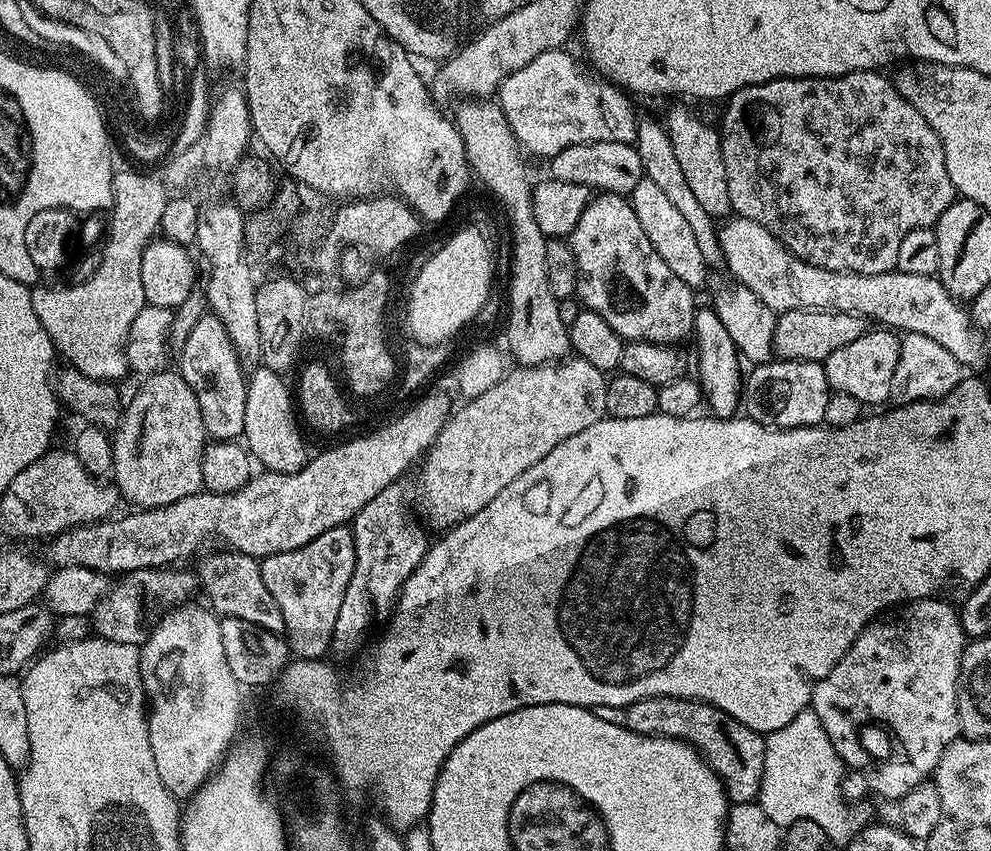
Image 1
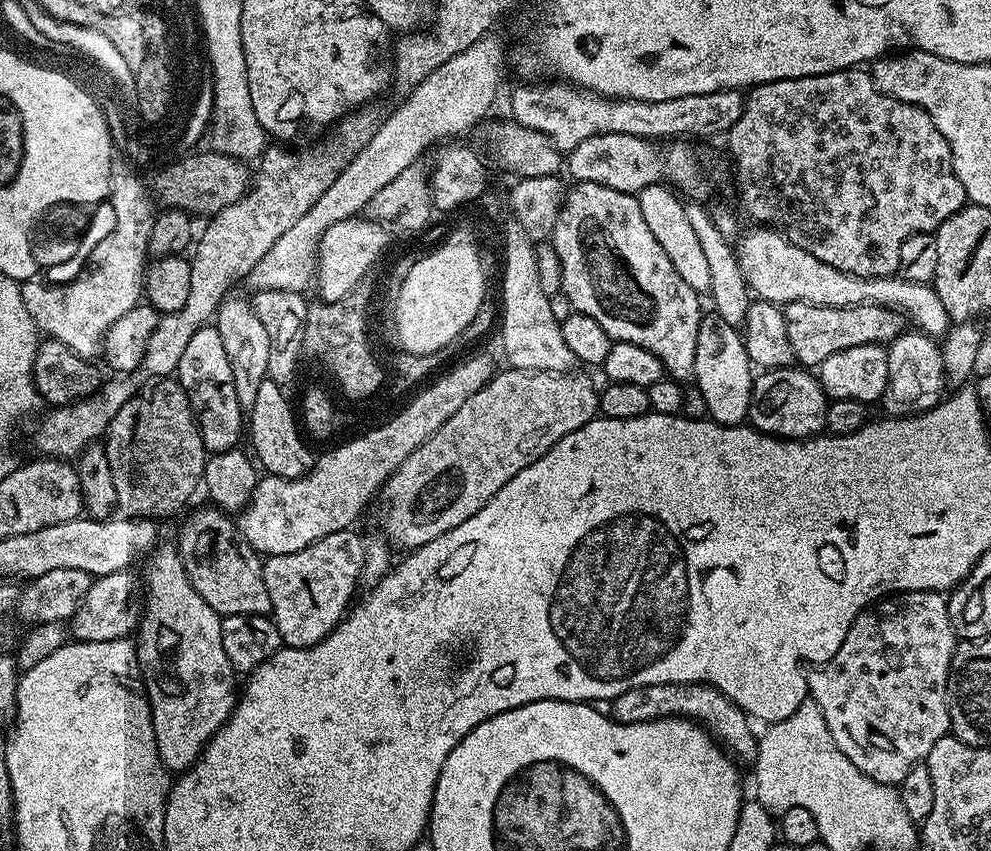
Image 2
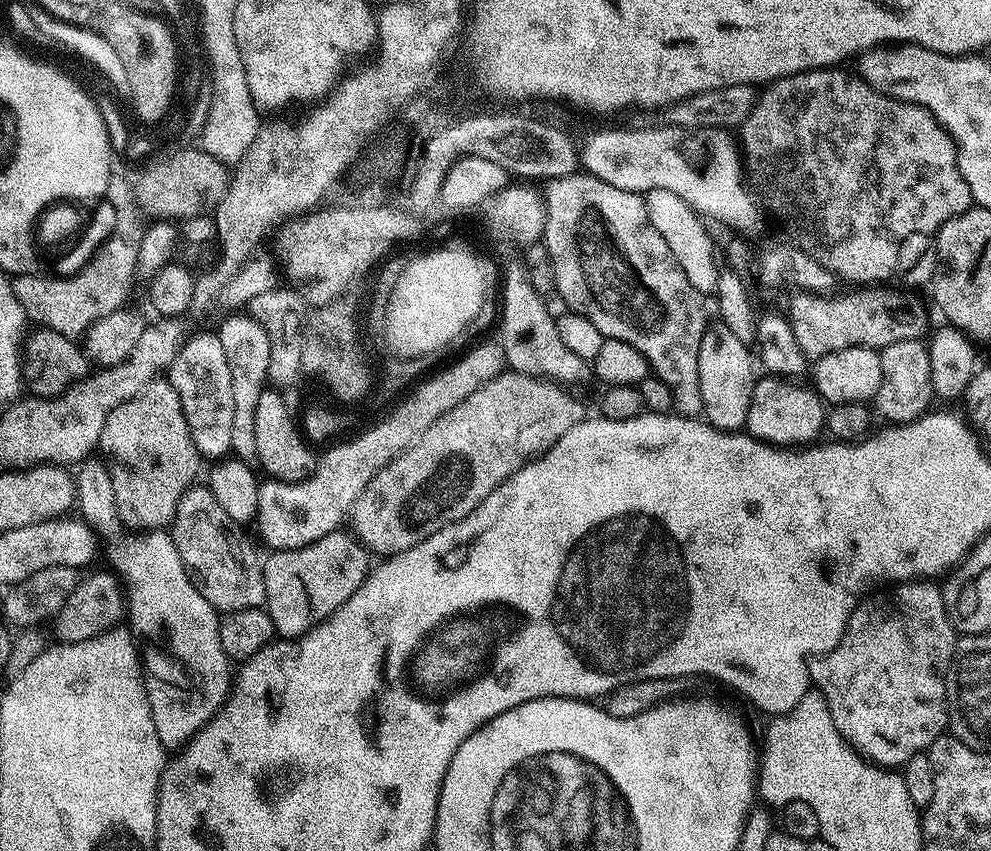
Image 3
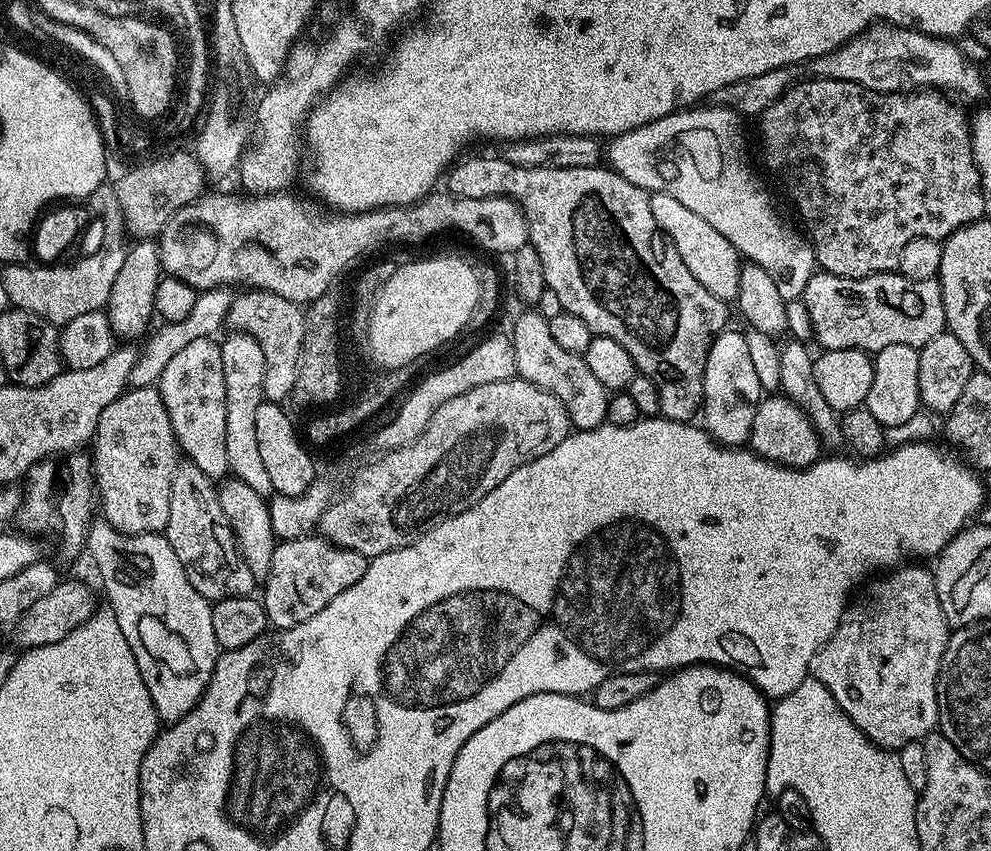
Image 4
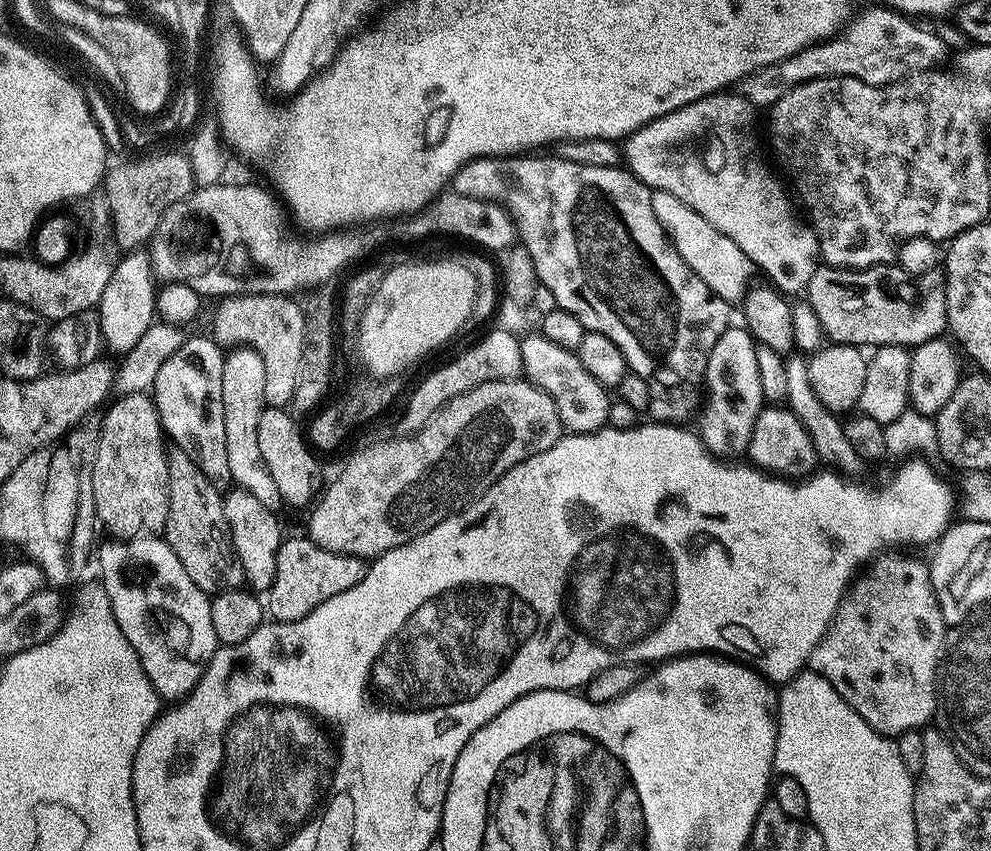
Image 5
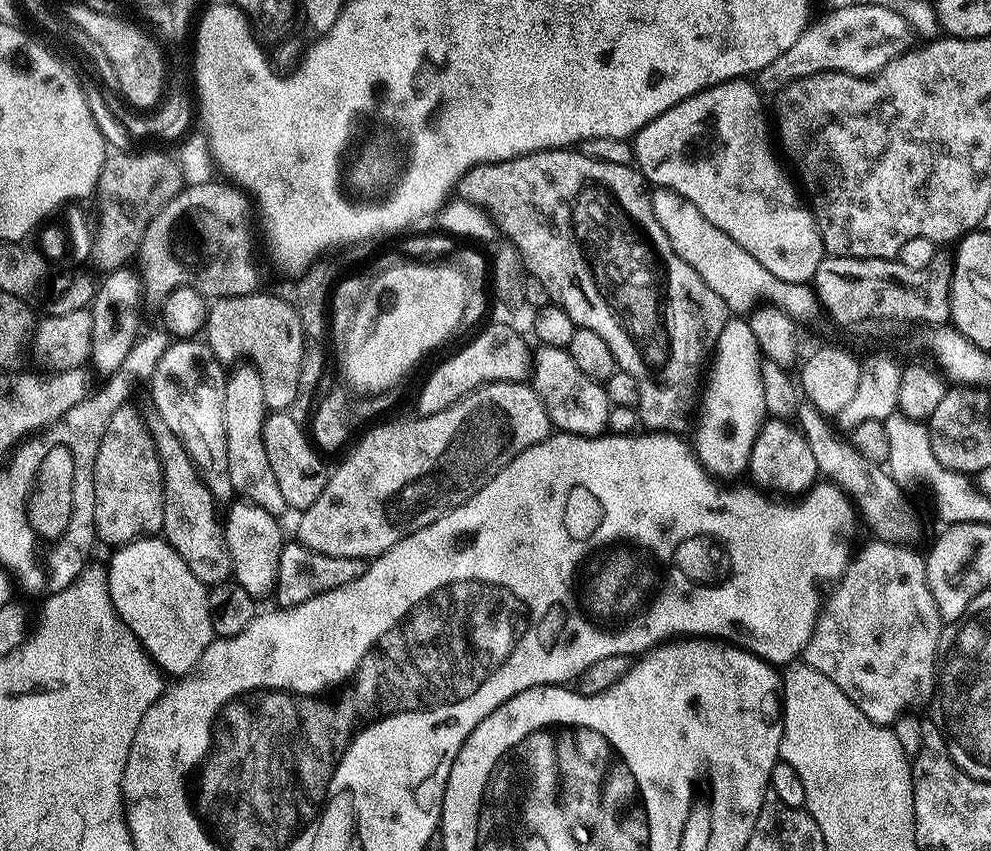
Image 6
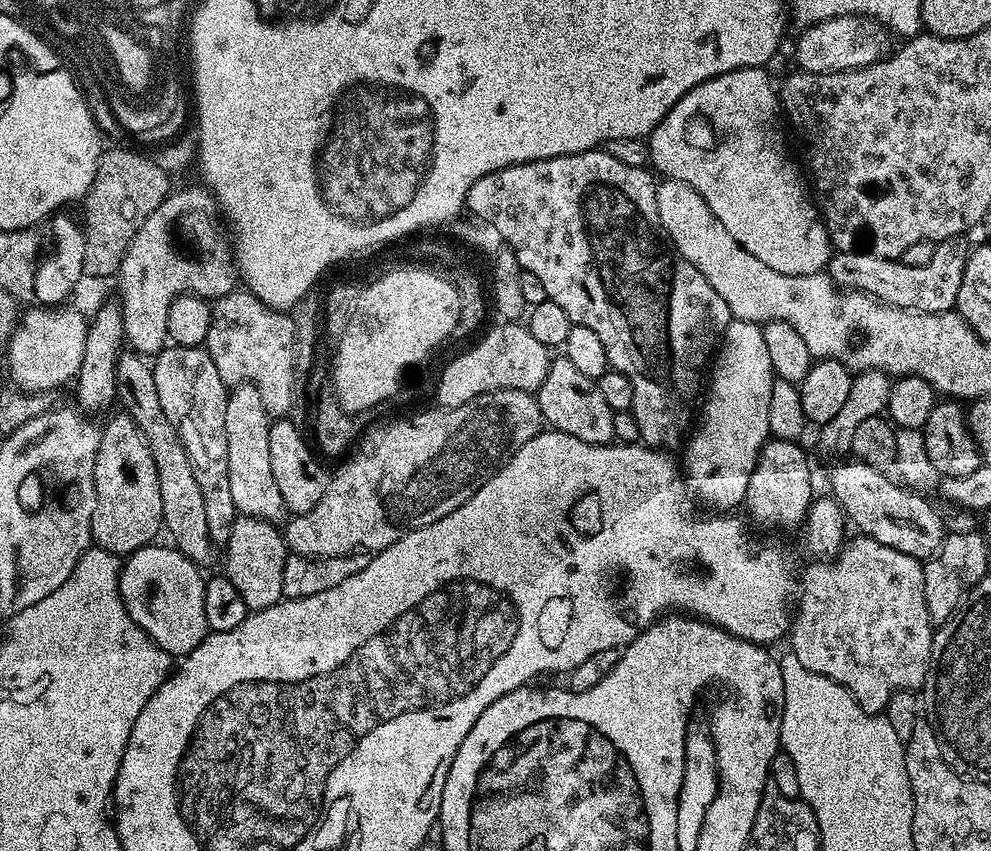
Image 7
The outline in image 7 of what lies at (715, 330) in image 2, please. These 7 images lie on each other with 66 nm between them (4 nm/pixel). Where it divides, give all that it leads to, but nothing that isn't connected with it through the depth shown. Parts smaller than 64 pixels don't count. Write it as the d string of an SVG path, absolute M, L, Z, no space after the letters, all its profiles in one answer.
M733 318L715 353L710 376L711 372L712 381L706 384L706 399L698 412L696 433L694 428L683 449L682 476L687 491L696 492L695 499L709 504L712 507L709 509L736 510L744 503L750 474L758 462L760 451L770 439L768 411L774 373L770 354L766 351L763 327Z

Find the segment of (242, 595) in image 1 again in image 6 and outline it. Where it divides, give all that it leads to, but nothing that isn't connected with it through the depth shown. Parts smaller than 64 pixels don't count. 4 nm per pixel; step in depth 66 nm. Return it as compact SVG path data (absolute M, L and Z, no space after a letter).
M154 410L143 413L144 425L152 435L156 457L162 470L164 483L164 509L162 510L162 536L175 550L178 558L186 562L190 574L198 578L205 586L223 584L232 576L232 559L228 543L224 537L224 525L216 520L218 501L212 497L212 491L202 482L196 463L186 454L186 446L166 426L166 422Z

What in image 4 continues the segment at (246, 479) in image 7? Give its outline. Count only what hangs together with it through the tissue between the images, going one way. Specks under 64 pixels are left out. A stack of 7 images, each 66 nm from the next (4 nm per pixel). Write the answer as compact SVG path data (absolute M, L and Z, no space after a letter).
M244 332L228 334L220 344L222 354L222 370L226 378L226 458L231 475L237 480L246 482L253 490L258 490L258 494L268 498L273 495L270 474L266 471L266 465L262 462L262 453L258 451L258 426L256 425L256 415L258 406L265 403L264 379L266 378L266 354L262 352L262 346Z

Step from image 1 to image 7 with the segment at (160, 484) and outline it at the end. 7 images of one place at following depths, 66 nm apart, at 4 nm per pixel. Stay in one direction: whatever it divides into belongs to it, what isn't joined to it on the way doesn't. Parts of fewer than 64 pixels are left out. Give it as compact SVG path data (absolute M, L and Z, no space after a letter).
M117 414L108 425L103 425L92 477L96 487L96 509L92 515L92 538L95 547L117 554L131 554L139 548L151 545L155 541L152 539L155 538L156 531L161 531L164 522L162 490L158 490L158 470L154 470L154 458L150 458L144 436L128 416Z

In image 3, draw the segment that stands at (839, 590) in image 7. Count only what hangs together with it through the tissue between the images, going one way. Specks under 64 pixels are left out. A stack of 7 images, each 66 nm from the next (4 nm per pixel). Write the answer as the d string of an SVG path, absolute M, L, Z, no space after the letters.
M928 578L905 580L895 585L896 593L892 596L892 604L888 600L871 600L865 598L857 604L856 609L848 615L848 625L834 650L825 652L823 656L815 657L808 662L808 678L814 685L815 691L824 697L826 706L834 718L834 726L842 733L844 739L853 745L857 752L873 764L881 765L889 770L902 766L914 754L928 749L938 737L945 735L948 727L948 706L944 702L944 673L952 662L952 652L956 649L958 633L948 618L944 605L944 593L939 583Z

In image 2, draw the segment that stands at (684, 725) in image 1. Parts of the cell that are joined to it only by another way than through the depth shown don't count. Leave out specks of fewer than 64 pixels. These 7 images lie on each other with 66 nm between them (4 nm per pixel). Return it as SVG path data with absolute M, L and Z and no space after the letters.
M655 684L654 686L638 686L618 694L610 701L610 715L618 724L633 724L658 720L662 716L678 716L681 718L699 718L705 725L716 727L714 736L729 753L737 757L755 757L757 737L752 737L753 725L742 709L726 699L711 684Z

